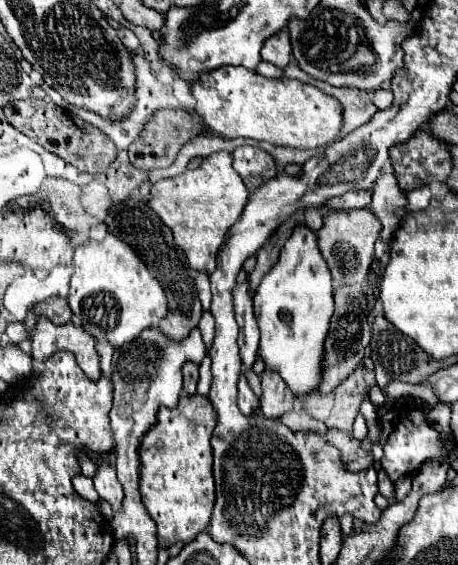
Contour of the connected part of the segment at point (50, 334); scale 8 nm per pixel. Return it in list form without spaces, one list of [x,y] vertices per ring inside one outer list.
[[[37,316],[31,344],[31,354],[35,360],[45,360],[57,350],[67,350],[73,352],[77,364],[91,380],[97,380],[101,376],[95,338],[71,322],[55,326],[47,316]]]

